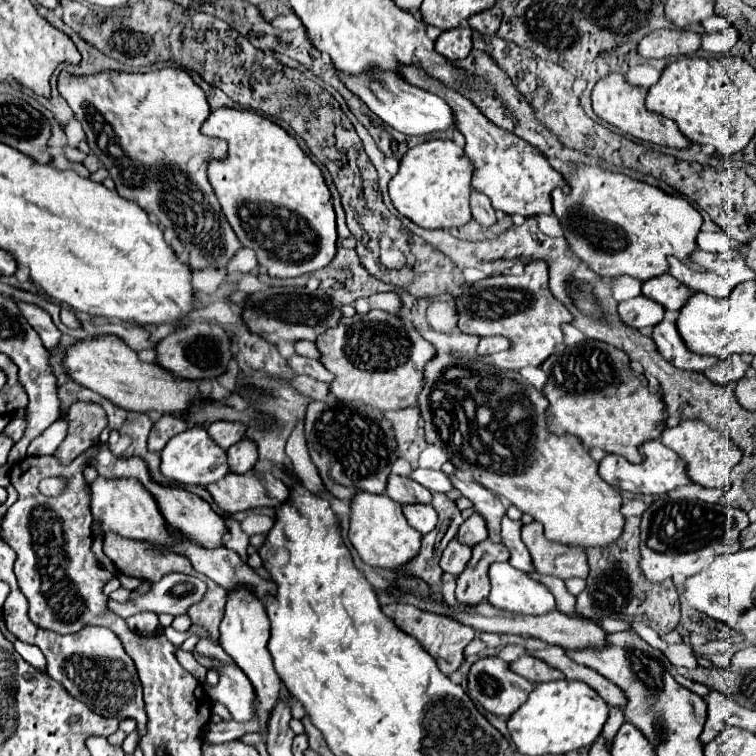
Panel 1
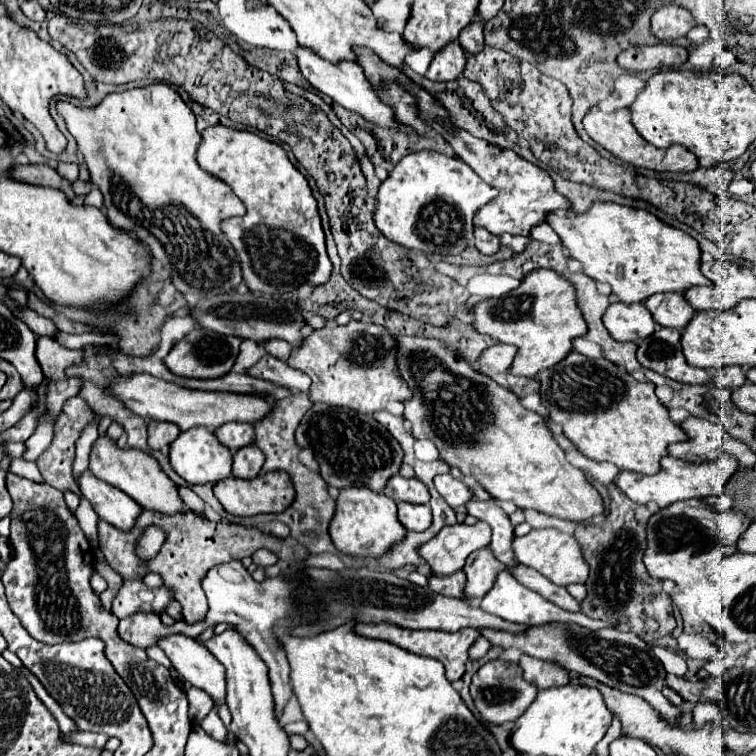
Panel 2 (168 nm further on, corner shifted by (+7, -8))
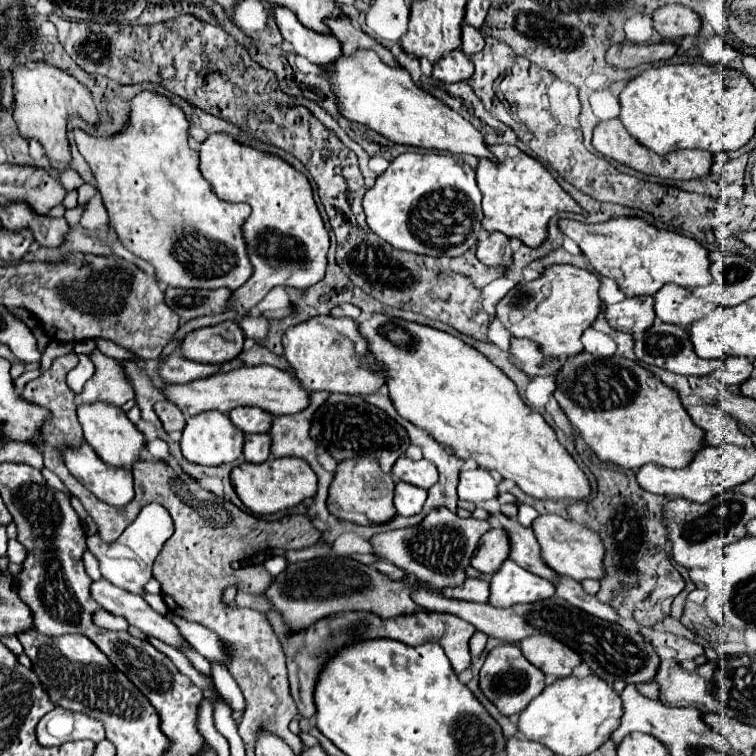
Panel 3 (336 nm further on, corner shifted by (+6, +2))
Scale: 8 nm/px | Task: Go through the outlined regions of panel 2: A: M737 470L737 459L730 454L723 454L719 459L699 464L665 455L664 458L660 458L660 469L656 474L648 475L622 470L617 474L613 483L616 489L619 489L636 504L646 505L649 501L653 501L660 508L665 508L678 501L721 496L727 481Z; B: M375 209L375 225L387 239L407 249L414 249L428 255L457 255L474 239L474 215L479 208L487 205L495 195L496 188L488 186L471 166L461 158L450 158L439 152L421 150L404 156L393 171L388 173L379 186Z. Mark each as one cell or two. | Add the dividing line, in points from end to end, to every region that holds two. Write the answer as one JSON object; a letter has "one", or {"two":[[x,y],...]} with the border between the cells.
{"A":"one","B":"one"}

